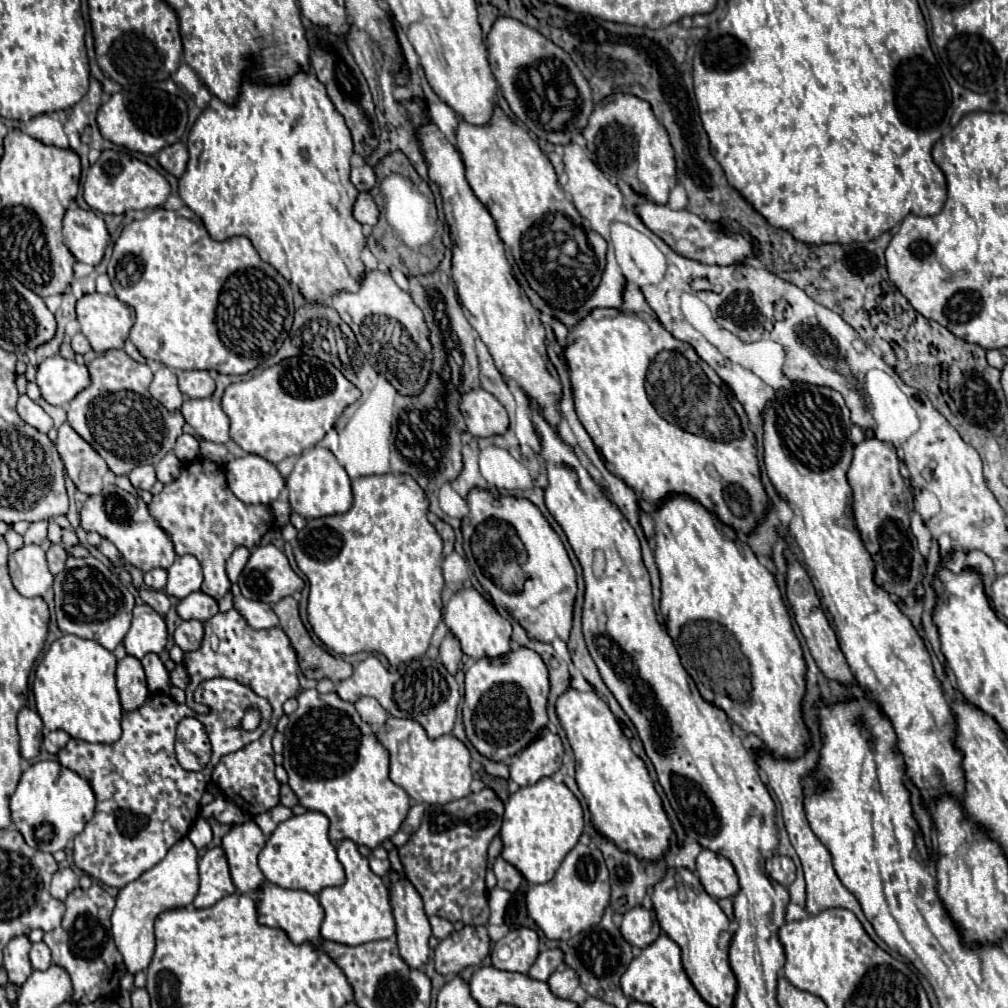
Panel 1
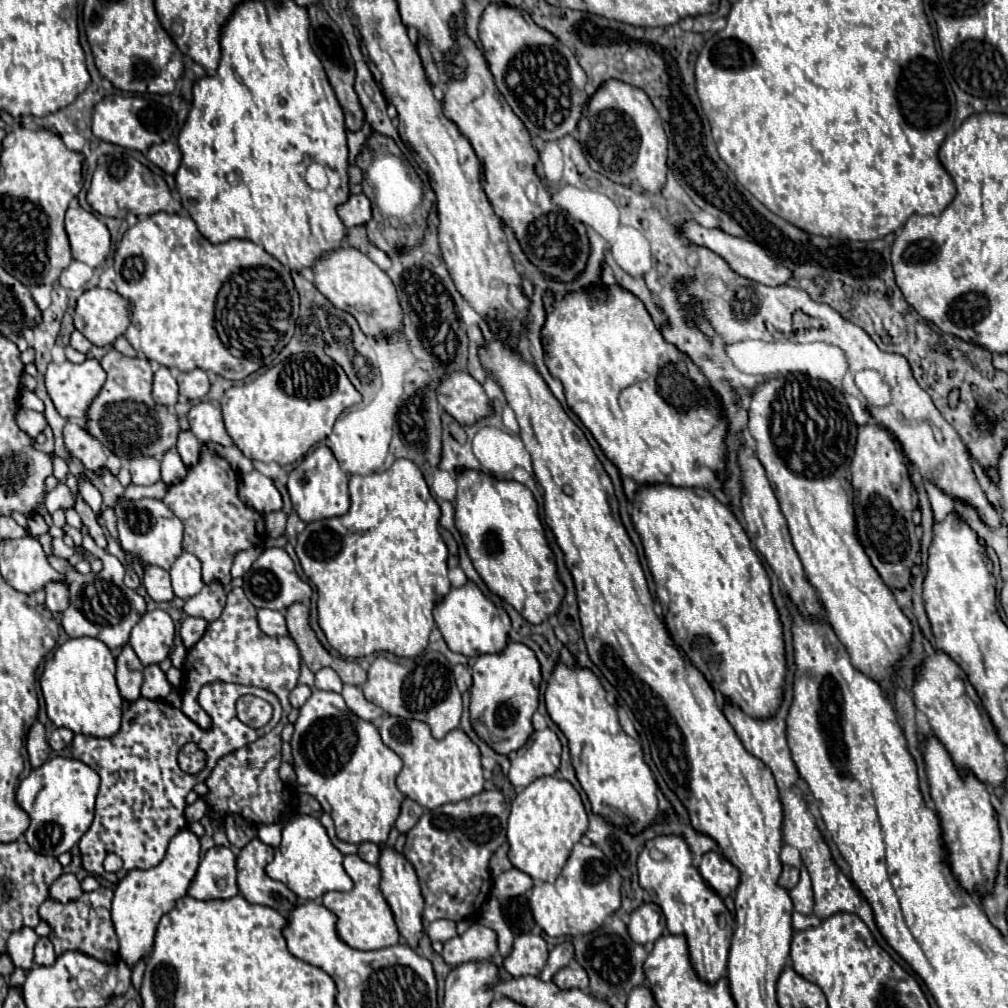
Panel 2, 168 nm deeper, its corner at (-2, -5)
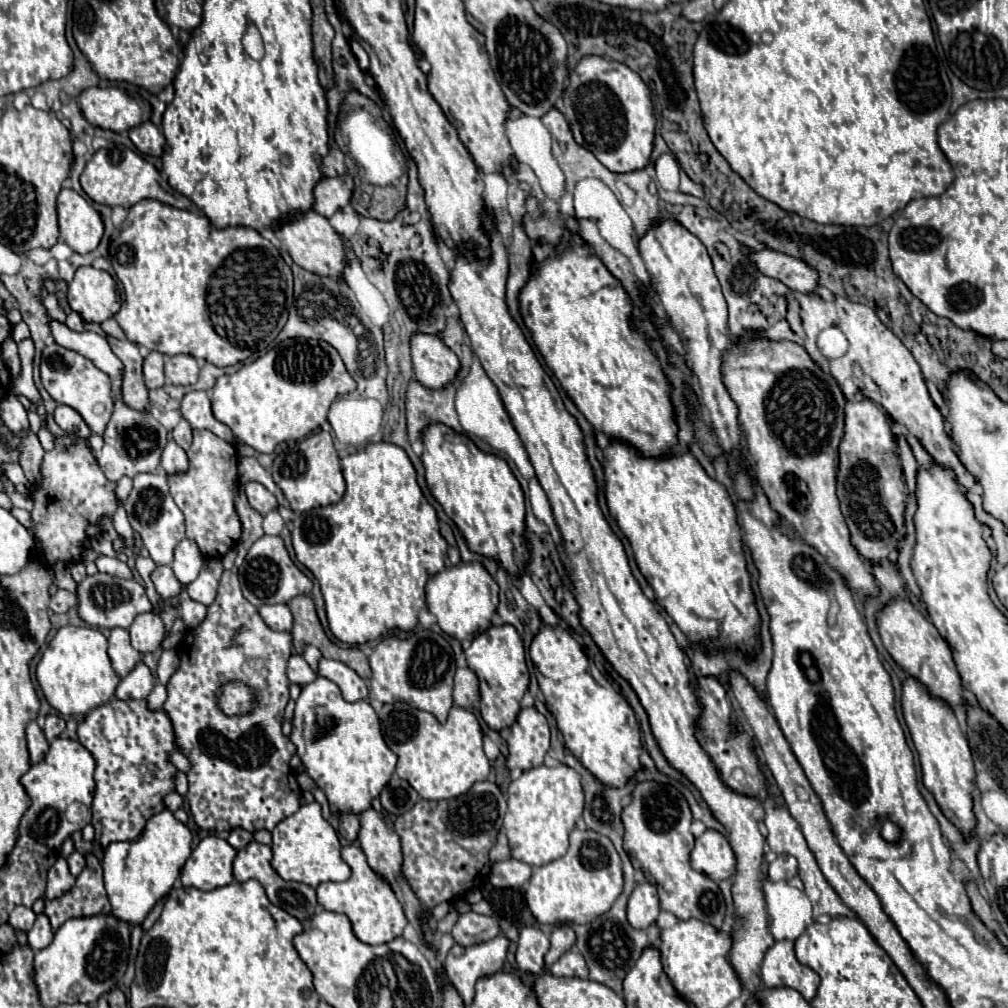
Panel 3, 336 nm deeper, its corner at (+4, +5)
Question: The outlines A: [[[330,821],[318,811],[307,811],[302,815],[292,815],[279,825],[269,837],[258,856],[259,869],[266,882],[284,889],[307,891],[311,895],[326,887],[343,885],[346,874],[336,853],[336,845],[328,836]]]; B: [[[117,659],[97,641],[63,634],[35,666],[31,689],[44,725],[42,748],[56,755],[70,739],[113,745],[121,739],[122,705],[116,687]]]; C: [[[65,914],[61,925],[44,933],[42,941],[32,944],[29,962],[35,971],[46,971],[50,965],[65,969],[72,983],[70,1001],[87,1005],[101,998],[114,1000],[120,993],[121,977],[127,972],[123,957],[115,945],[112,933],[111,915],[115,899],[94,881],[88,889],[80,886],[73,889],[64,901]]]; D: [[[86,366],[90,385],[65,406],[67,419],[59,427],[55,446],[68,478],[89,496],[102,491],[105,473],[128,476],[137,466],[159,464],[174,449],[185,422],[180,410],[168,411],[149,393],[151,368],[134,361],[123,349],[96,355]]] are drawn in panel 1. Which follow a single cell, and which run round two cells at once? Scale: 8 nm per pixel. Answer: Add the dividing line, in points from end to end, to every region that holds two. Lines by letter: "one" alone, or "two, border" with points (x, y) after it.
A: one
B: two, border (45, 731), (47, 729), (60, 729), (70, 738)
C: two, border (42, 939), (42, 942), (50, 950), (50, 962), (52, 964)
D: two, border (66, 422), (92, 447), (110, 472)

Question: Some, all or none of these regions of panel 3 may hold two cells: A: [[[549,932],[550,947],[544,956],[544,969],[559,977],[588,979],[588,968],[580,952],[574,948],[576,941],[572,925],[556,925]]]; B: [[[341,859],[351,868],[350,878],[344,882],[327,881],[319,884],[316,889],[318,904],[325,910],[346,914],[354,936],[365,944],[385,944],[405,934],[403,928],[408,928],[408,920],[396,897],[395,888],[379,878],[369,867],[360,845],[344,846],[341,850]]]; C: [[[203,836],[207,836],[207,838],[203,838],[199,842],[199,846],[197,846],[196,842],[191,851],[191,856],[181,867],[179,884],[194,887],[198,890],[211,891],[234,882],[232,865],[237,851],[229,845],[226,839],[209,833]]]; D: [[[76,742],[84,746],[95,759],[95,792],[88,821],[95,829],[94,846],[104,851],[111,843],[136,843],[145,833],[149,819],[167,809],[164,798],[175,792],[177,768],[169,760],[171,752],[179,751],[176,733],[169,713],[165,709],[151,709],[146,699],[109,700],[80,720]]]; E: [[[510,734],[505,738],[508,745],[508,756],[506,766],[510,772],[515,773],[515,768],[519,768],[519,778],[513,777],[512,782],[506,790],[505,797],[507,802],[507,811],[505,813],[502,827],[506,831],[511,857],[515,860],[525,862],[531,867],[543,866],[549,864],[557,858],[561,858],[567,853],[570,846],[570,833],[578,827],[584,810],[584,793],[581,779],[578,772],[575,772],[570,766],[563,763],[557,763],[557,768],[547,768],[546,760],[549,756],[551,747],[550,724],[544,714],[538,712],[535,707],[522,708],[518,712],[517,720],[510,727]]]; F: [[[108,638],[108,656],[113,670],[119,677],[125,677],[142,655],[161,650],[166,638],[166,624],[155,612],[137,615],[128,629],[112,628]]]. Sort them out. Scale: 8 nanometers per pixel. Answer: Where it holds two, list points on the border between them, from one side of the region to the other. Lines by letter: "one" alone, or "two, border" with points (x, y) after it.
A: two, border (573, 948), (561, 955), (549, 969)
B: one
C: one
D: one
E: two, border (546, 763), (532, 767), (519, 772)
F: two, border (128, 629), (130, 643), (141, 655)

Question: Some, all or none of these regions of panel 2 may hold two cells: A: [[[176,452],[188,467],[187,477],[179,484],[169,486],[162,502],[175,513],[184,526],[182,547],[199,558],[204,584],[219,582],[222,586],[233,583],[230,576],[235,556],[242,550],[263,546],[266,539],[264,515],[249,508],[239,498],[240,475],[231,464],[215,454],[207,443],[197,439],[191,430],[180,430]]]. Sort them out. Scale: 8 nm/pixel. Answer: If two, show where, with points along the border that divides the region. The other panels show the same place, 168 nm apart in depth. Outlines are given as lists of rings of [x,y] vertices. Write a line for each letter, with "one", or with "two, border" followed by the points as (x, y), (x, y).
A: two, border (202, 443), (198, 460), (188, 467)

